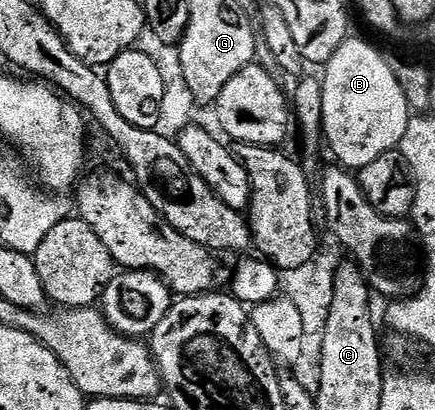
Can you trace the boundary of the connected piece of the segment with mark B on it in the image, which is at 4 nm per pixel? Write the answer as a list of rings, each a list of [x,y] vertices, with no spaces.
[[[350,37],[346,39],[344,45],[333,54],[331,61],[324,64],[323,71],[325,71],[325,75],[323,74],[323,78],[321,79],[321,88],[323,89],[323,139],[327,144],[327,151],[329,147],[330,153],[338,159],[334,160],[336,160],[342,168],[360,169],[371,165],[371,161],[375,161],[375,157],[383,157],[383,153],[398,150],[403,141],[403,133],[407,133],[407,125],[411,118],[411,112],[407,97],[403,93],[403,89],[399,85],[395,73],[391,73],[391,65],[389,64],[388,58],[386,58],[384,54],[381,56],[371,44],[364,43],[363,40],[356,39],[356,37]]]

